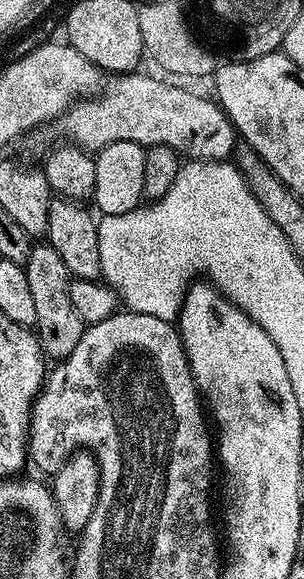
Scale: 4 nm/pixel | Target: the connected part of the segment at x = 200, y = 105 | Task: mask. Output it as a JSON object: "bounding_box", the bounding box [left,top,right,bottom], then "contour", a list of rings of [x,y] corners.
{"bounding_box":[62,73,238,161],"contour":[[[120,73],[100,94],[87,101],[77,101],[64,112],[62,123],[68,126],[77,147],[95,153],[114,141],[134,141],[147,149],[166,145],[189,160],[219,161],[233,154],[238,147],[236,126],[221,109],[215,98],[199,95],[179,87],[179,82],[167,83],[167,78],[155,79],[141,73]]]}

